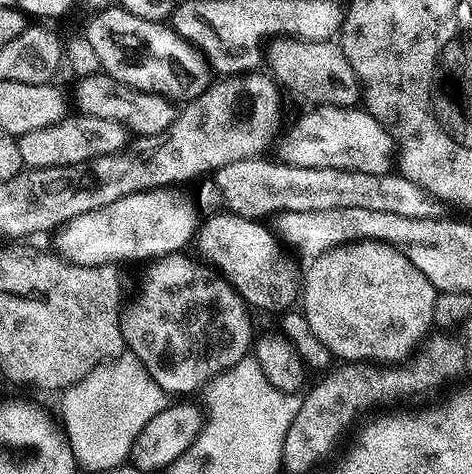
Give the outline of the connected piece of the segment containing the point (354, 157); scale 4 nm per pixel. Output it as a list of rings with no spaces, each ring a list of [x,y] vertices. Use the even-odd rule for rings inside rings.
[[[318,105],[310,108],[289,129],[285,138],[282,136],[281,153],[285,164],[295,167],[315,167],[316,169],[347,169],[363,171],[367,175],[383,175],[390,172],[391,156],[395,147],[389,133],[364,108],[344,109],[338,105]]]

